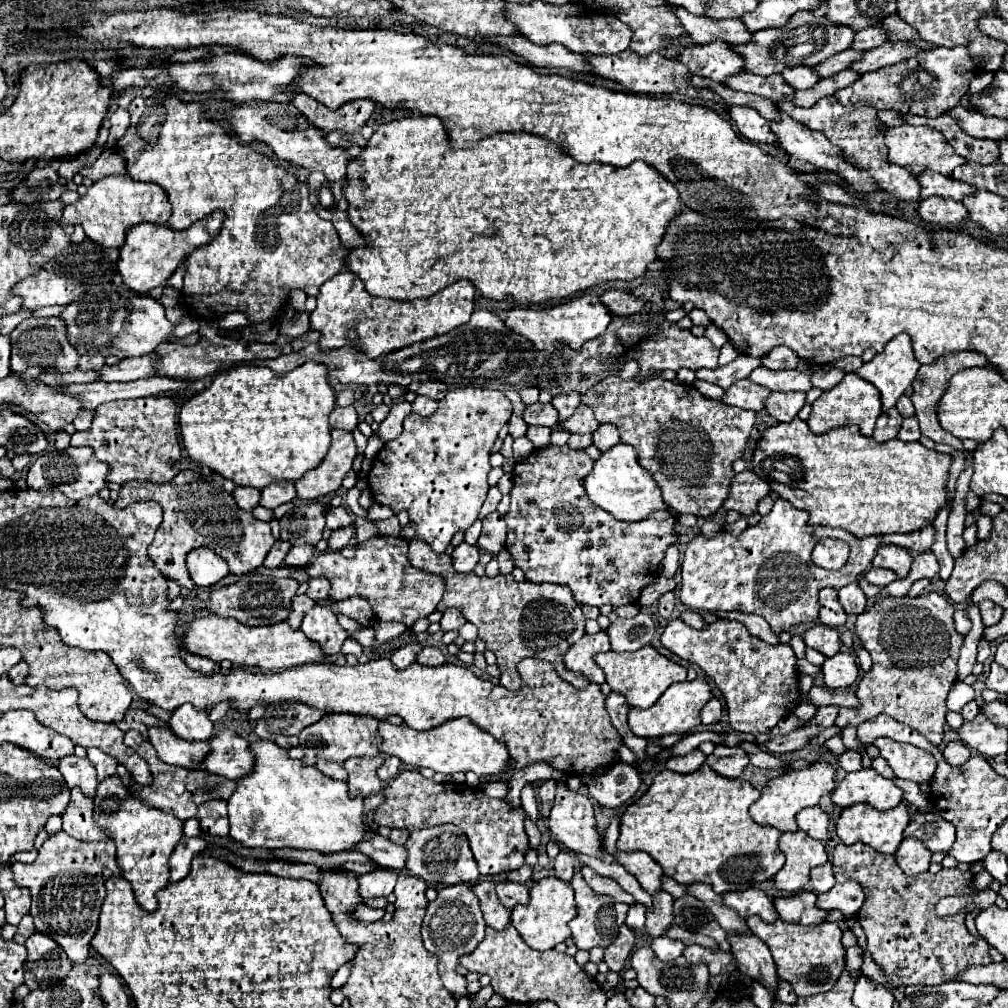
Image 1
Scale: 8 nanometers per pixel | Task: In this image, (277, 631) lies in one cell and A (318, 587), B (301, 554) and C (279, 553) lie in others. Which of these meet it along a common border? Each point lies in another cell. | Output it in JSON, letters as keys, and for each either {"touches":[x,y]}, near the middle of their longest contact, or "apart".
{"A":"apart","B":"apart","C":"apart"}

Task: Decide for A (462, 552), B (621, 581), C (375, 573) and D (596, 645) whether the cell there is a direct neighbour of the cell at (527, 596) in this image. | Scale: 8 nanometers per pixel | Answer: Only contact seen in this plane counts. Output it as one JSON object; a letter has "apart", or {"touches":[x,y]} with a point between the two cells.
{"A":{"touches":[455,569]},"B":{"touches":[557,584]},"C":{"touches":[427,572]},"D":{"touches":[567,667]}}

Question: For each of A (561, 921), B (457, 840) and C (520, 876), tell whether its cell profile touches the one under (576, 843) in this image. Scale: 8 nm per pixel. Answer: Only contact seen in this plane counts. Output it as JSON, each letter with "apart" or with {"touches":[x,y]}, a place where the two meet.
{"A":"apart","B":"apart","C":"apart"}

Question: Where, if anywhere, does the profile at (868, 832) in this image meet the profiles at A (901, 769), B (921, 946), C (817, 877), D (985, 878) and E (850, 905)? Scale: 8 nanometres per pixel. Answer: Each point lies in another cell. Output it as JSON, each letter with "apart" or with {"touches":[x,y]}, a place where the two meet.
{"A":"apart","B":{"touches":[868,847]},"C":"apart","D":"apart","E":"apart"}

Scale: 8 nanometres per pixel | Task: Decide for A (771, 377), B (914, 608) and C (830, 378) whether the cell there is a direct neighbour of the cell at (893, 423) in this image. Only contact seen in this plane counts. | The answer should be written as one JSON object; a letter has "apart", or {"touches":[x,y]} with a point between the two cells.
{"A":"apart","B":"apart","C":"apart"}

